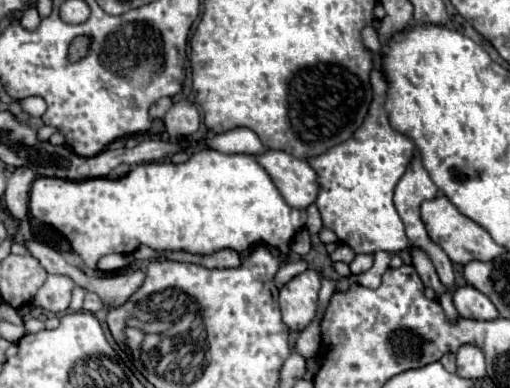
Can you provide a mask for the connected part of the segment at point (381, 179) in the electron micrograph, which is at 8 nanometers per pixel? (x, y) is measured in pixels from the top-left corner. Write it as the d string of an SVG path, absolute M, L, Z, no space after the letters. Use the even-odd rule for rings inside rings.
M377 69L371 71L371 87L373 101L363 125L349 141L335 145L317 159L309 159L309 165L319 177L315 205L319 207L323 225L335 231L339 241L349 245L355 253L373 253L379 263L375 269L385 269L393 253L409 247L403 223L393 207L393 189L411 161L415 143L391 127L385 109L387 83Z

